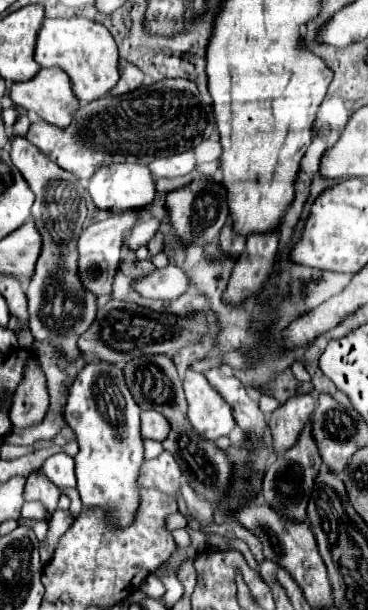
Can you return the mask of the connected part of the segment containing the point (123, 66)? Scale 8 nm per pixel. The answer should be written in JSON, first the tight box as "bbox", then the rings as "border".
{"bbox":[110,59,144,95],"border":[[[120,59],[118,69],[120,69],[120,81],[110,89],[110,95],[124,95],[142,85],[144,75],[142,71],[138,71],[138,67],[132,67],[132,63]]]}

